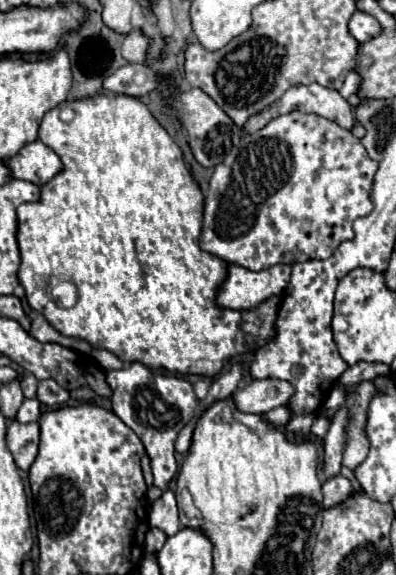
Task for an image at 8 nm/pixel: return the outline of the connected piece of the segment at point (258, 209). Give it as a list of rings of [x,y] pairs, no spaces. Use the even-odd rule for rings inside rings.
[[[291,111],[287,115],[275,117],[269,125],[263,129],[241,137],[241,143],[215,167],[213,177],[209,181],[209,197],[205,201],[205,211],[203,211],[203,229],[201,229],[201,249],[223,259],[225,263],[235,263],[251,271],[259,269],[269,269],[273,265],[293,265],[297,261],[309,261],[309,259],[327,259],[333,255],[333,251],[343,243],[355,237],[353,223],[359,217],[367,217],[373,211],[373,201],[371,201],[371,189],[373,189],[373,177],[377,173],[377,161],[373,161],[363,143],[347,129],[339,127],[335,121],[329,121],[325,117],[313,115],[313,113],[303,113],[303,111]]]

